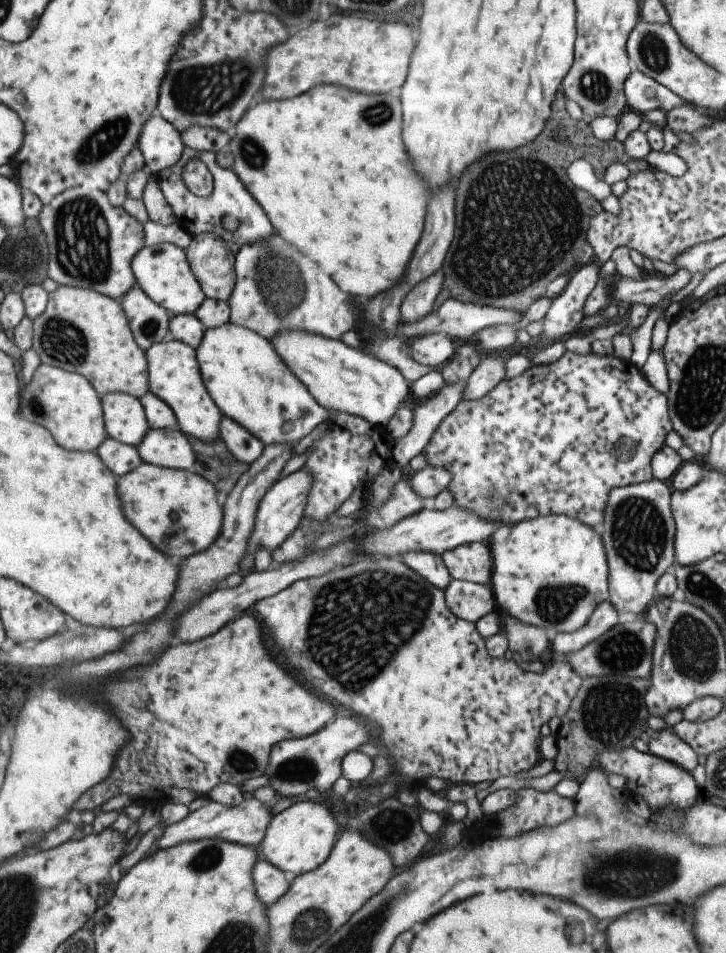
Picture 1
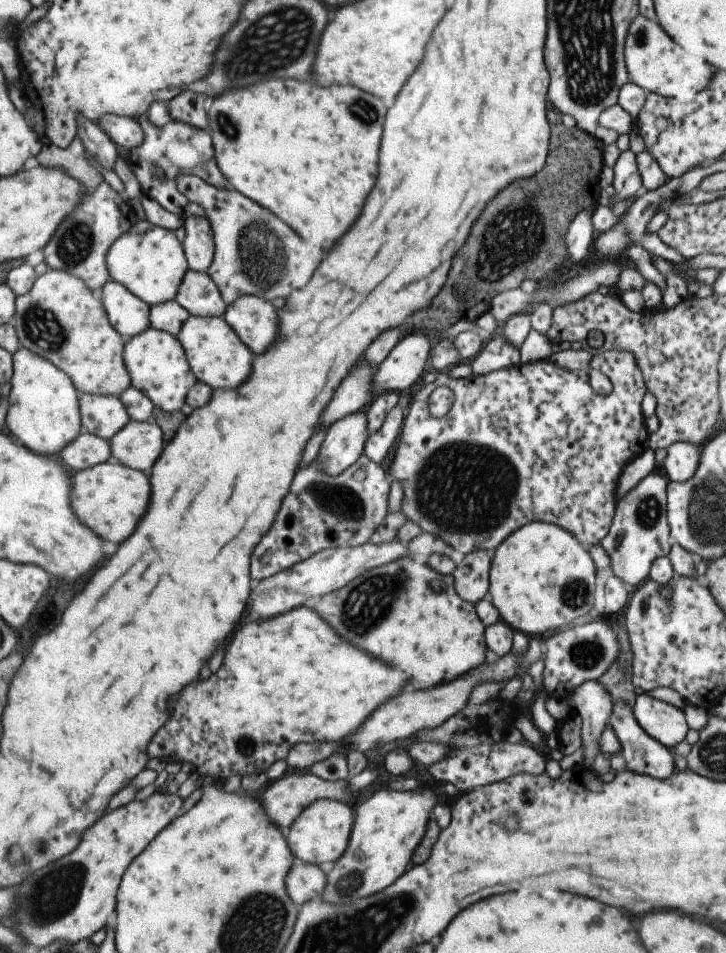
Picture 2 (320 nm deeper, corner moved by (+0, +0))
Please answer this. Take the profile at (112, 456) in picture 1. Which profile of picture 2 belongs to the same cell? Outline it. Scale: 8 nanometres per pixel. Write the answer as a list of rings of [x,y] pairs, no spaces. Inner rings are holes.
[[[81,433],[59,454],[73,470],[83,470],[110,460],[110,445],[98,435]]]

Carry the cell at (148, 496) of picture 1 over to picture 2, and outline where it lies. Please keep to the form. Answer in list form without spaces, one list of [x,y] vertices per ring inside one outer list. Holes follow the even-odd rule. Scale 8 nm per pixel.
[[[113,460],[78,470],[72,476],[72,506],[75,508],[75,514],[79,514],[79,518],[87,522],[87,526],[91,526],[91,530],[95,530],[99,538],[113,544],[119,544],[133,532],[137,518],[141,518],[141,514],[145,512],[147,500],[149,500],[147,476]]]

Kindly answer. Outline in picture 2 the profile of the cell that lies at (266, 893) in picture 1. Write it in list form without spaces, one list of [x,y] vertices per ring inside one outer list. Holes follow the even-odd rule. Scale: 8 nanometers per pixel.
[[[294,862],[284,880],[287,896],[302,905],[313,897],[321,896],[326,885],[326,874],[317,865]]]

